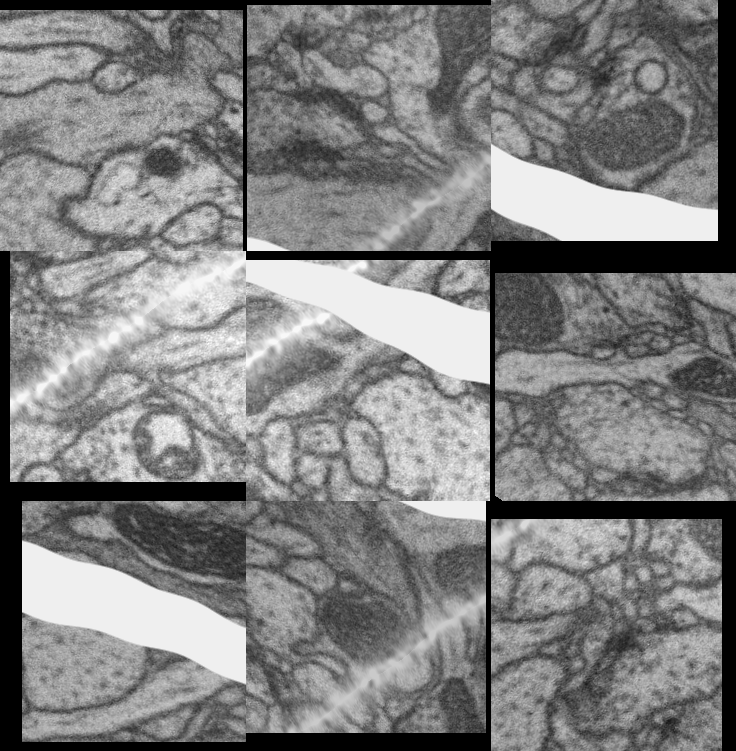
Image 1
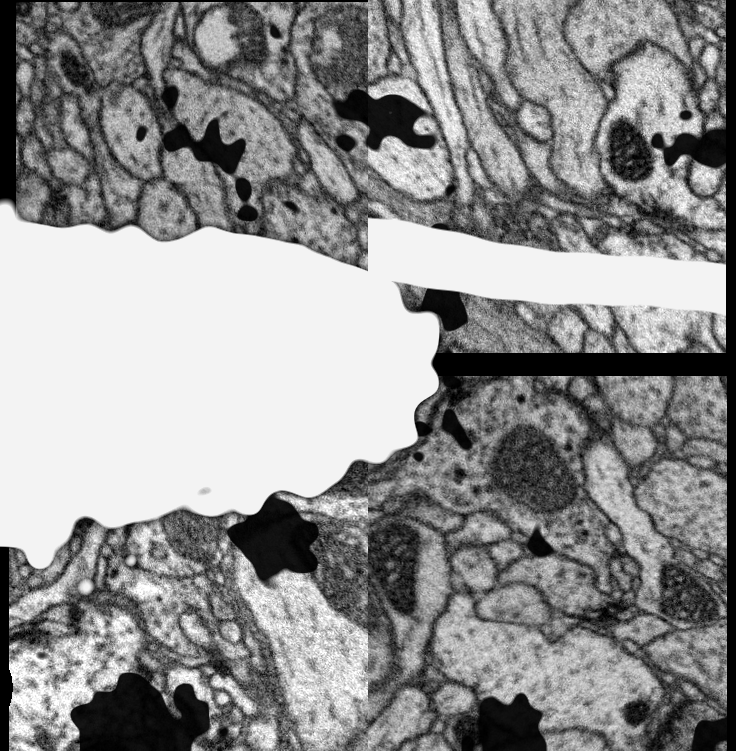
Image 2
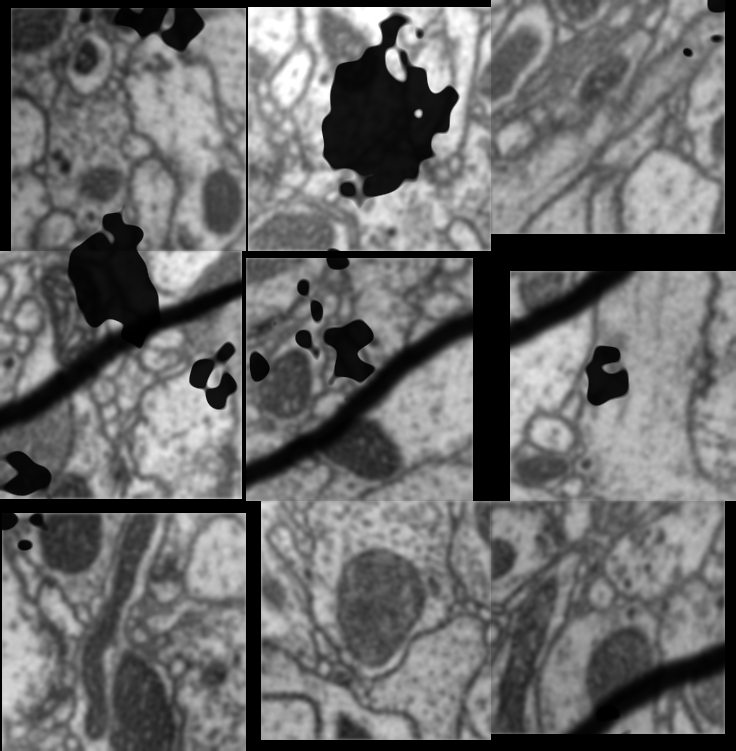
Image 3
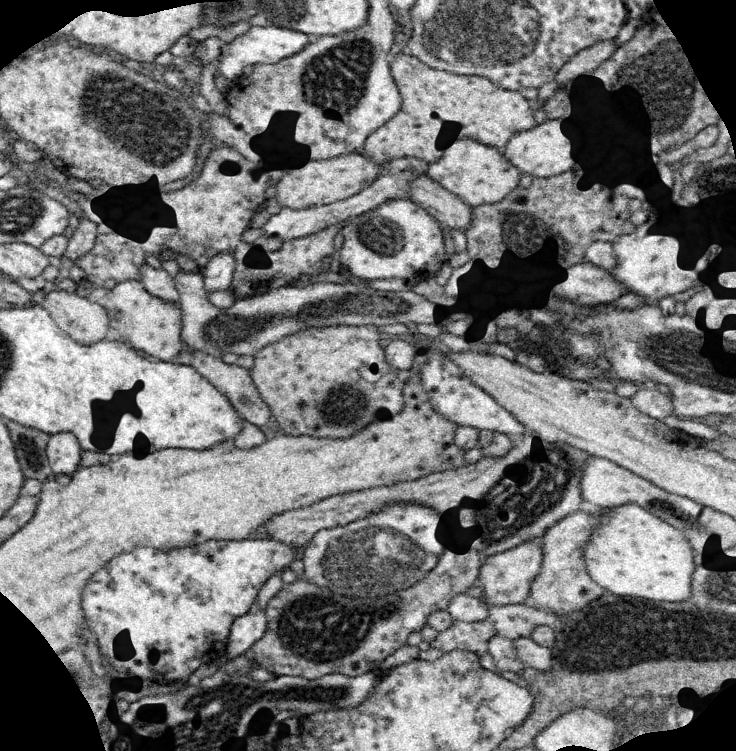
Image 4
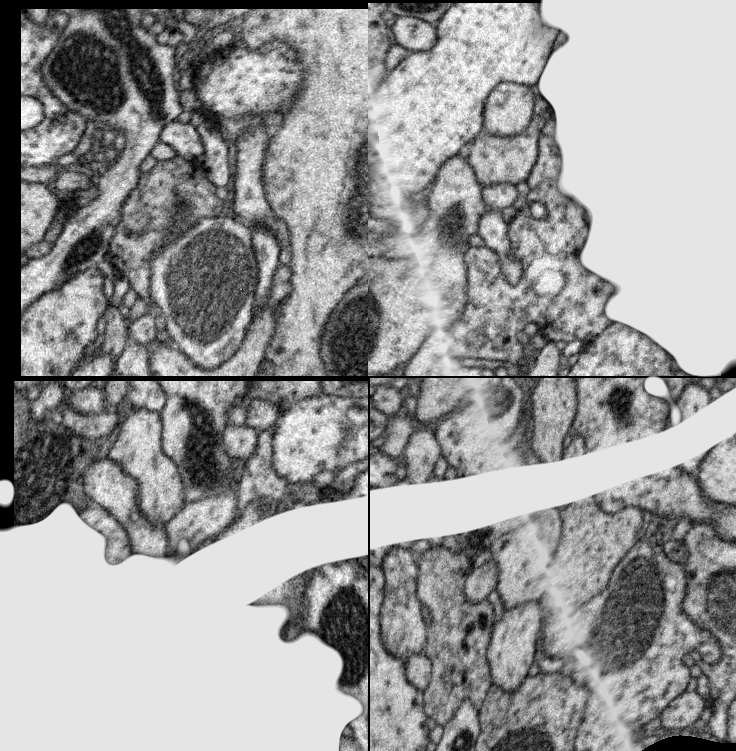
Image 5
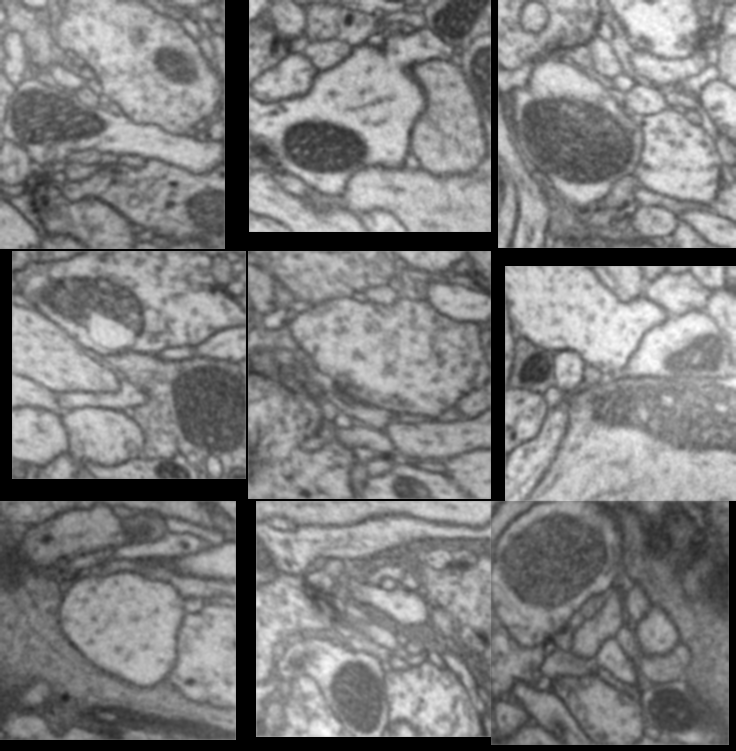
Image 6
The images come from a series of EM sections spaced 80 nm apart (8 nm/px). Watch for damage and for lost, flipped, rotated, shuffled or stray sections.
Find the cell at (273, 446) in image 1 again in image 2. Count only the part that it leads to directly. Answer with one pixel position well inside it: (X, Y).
(485, 528)

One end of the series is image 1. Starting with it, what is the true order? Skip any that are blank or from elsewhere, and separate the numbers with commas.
1, 2, 6, 5, 3, 4

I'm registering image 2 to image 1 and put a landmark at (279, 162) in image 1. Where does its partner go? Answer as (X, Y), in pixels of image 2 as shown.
(244, 614)

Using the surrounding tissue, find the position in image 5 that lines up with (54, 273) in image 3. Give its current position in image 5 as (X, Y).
(223, 490)

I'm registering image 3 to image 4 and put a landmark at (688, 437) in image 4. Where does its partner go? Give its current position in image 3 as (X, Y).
(566, 114)

